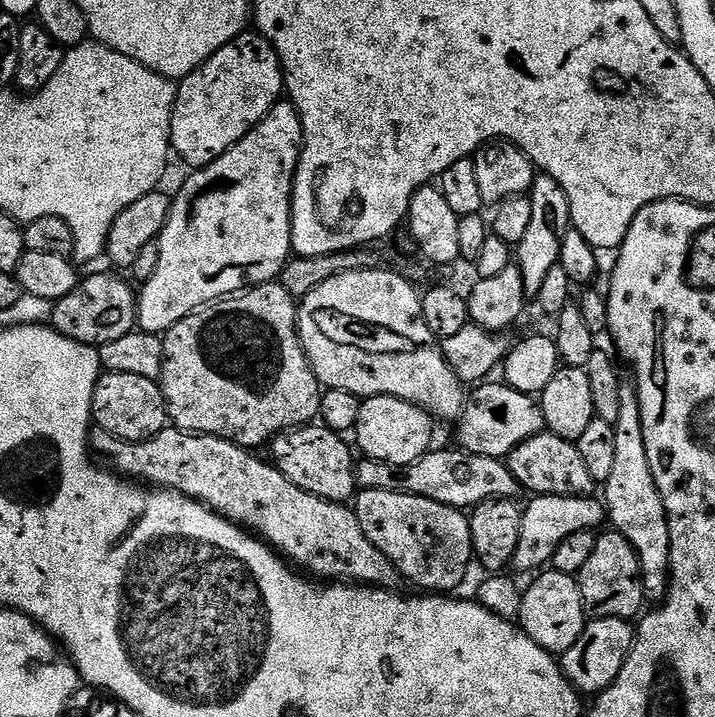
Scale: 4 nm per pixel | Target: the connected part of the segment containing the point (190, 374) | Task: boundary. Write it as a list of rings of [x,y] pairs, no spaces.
[[[280,283],[261,284],[259,288],[249,288],[243,294],[225,298],[211,306],[205,306],[198,312],[192,312],[182,322],[178,322],[168,332],[163,333],[164,361],[160,371],[159,385],[164,391],[164,404],[168,407],[168,419],[182,432],[191,432],[193,436],[216,436],[219,440],[228,440],[239,448],[260,450],[275,436],[282,432],[290,432],[293,428],[303,428],[311,425],[320,415],[320,397],[322,385],[308,364],[304,355],[304,347],[300,344],[298,327],[298,300],[291,296]]]

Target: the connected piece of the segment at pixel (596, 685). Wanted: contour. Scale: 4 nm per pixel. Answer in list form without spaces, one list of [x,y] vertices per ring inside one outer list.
[[[622,618],[589,619],[584,625],[578,642],[574,642],[570,650],[562,653],[564,677],[574,685],[577,692],[585,697],[599,696],[618,678],[635,640],[636,628],[627,620]]]

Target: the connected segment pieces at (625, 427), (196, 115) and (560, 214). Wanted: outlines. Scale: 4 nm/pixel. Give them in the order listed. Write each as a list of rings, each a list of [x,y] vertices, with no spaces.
[[[632,382],[621,383],[618,398],[618,422],[614,426],[614,466],[610,478],[602,485],[602,503],[606,509],[609,525],[630,546],[640,559],[640,573],[644,594],[649,601],[660,602],[668,594],[670,583],[670,526],[666,518],[666,506],[654,482],[654,470],[650,470],[650,457],[646,455],[646,434],[642,434],[642,410]]]
[[[245,30],[238,38],[234,38],[226,46],[222,46],[222,50],[218,50],[218,54],[211,56],[206,63],[198,66],[198,70],[194,70],[189,76],[179,81],[176,89],[176,101],[174,102],[174,110],[172,111],[172,146],[171,151],[176,152],[189,164],[189,169],[199,170],[213,164],[218,158],[222,158],[222,154],[226,154],[226,150],[230,150],[246,135],[251,128],[258,126],[258,122],[271,108],[281,99],[282,93],[285,91],[284,71],[280,69],[280,56],[270,46],[270,42],[265,36],[260,35],[255,30]]]
[[[547,174],[537,175],[532,183],[530,199],[534,206],[534,215],[530,218],[526,235],[515,245],[514,264],[522,274],[525,297],[534,298],[542,290],[542,282],[546,282],[546,274],[550,274],[550,270],[559,265],[562,242],[572,228],[572,215],[566,190],[562,190],[562,186]]]

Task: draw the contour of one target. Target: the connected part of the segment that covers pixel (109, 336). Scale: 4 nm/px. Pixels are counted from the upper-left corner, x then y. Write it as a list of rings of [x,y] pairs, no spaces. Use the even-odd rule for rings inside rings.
[[[87,276],[77,284],[76,289],[66,298],[55,301],[50,317],[51,327],[79,344],[99,346],[114,342],[137,327],[137,293],[132,292],[133,285],[127,279],[119,280],[116,276]]]

